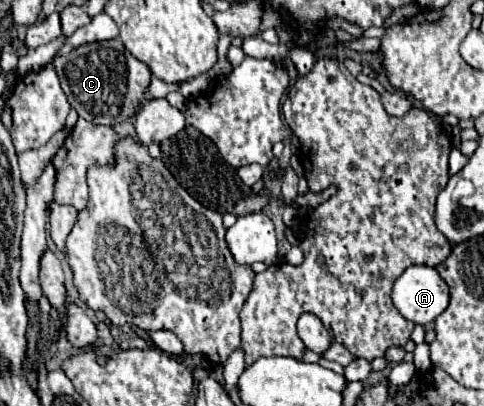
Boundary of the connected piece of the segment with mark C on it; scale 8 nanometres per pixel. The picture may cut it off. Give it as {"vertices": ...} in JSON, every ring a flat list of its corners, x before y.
{"vertices":[[110,39,102,43,88,43,86,47,74,49,70,55,56,57,52,61,62,89,70,105,78,115,90,123,98,125,118,125,126,123,140,111,144,103,146,87,150,85,150,69,138,61,120,39]]}

